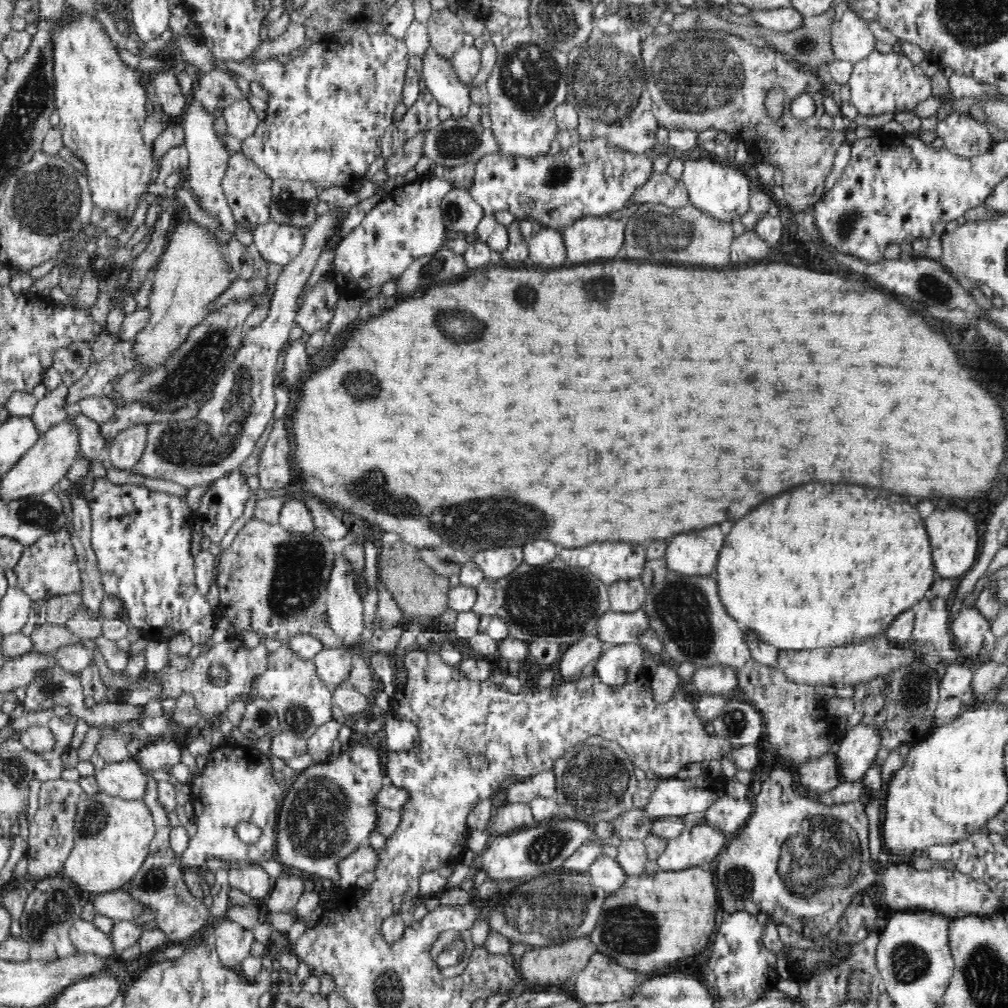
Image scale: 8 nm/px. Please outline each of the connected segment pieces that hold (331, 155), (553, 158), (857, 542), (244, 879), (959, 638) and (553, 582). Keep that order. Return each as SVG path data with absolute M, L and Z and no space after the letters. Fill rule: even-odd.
M365 28L357 29L352 36L352 40L342 46L342 44L335 44L328 38L320 41L317 44L312 44L310 48L304 52L294 53L292 58L288 62L278 62L276 58L266 58L266 60L258 60L258 63L240 63L234 60L217 60L215 59L215 66L222 66L224 71L230 73L232 76L242 76L246 80L252 82L259 82L264 90L269 93L269 99L267 101L267 109L265 110L265 119L259 121L258 130L254 131L254 136L246 138L242 142L242 150L244 154L252 161L255 162L260 170L263 170L271 179L276 178L294 178L296 180L310 181L314 188L318 190L327 189L328 186L349 187L353 182L358 181L361 177L368 172L370 164L374 162L376 156L381 153L381 139L385 136L385 130L393 122L392 114L394 114L394 108L397 104L402 102L402 90L405 80L405 73L409 67L409 54L408 48L402 39L395 38L388 35L385 31L380 34L368 34ZM258 136L262 136L264 147L262 150L258 150Z
M607 140L583 141L578 146L562 149L555 155L546 153L531 159L496 152L478 158L473 181L466 190L485 213L508 210L519 221L533 218L541 227L558 230L562 226L570 226L581 217L606 217L607 214L628 206L628 200L634 194L634 190L640 188L653 172L653 159L652 154L622 151Z
M806 484L798 490L780 494L772 498L770 502L758 506L748 516L738 520L730 534L724 540L724 548L718 556L714 570L714 579L717 584L718 594L722 604L728 610L727 614L734 618L744 632L751 632L758 640L767 645L774 646L778 650L814 650L826 647L845 647L852 643L862 643L884 633L892 623L892 620L909 610L922 600L926 591L930 590L932 583L937 578L950 579L962 576L972 568L974 560L978 556L978 529L975 518L963 510L942 510L932 512L926 518L926 530L924 522L918 514L918 510L902 500L900 496L890 494L888 490L874 490L874 488L862 488L862 486L844 486L844 484Z
M242 865L239 869L231 868L228 873L230 888L240 889L256 901L267 898L271 891L271 875L261 866Z
M964 606L950 623L950 632L954 634L956 646L976 654L982 650L984 634L990 629L989 623L975 606Z
M556 558L543 566L529 566L520 564L514 572L510 572L504 578L498 580L483 578L483 581L475 588L476 600L471 608L478 616L497 615L508 626L509 637L530 642L557 642L558 644L574 644L587 636L594 635L597 630L598 620L610 611L608 585L598 577L594 578L588 570L582 570L576 566L569 566Z

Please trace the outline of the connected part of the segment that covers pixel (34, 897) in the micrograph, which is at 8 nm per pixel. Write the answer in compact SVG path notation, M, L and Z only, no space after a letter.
M54 870L37 880L34 890L27 896L24 910L19 918L21 937L30 945L30 959L54 961L77 952L69 939L71 926L80 919L85 896L63 871Z

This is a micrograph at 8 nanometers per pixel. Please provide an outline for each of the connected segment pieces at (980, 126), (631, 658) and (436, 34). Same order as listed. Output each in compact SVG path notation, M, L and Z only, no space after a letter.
M952 112L937 122L937 134L944 141L944 148L958 156L984 154L993 148L986 122L974 119L970 112Z
M637 643L604 647L596 660L594 673L608 686L622 686L638 681L643 671L645 655Z
M448 8L432 12L426 23L430 45L438 56L451 60L463 46L465 31L455 13Z

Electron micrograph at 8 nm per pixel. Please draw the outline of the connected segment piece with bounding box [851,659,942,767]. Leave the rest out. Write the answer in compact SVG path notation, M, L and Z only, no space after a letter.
M913 659L912 662L887 671L886 674L875 675L868 682L853 685L854 696L851 699L854 710L864 714L860 724L878 729L882 748L877 752L874 767L881 767L894 749L906 745L911 748L931 735L935 710L942 699L936 682L940 682L938 672L932 670L923 660Z

